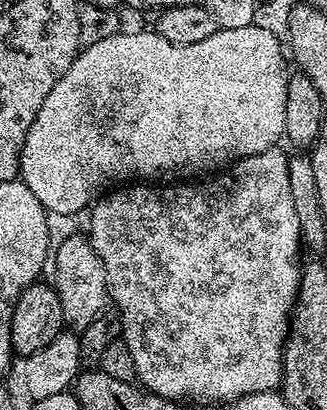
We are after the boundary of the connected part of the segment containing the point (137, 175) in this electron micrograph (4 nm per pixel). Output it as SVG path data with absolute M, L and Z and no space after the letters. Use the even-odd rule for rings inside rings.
M256 26L246 29L218 29L206 41L198 41L198 45L182 45L166 41L166 37L157 35L155 30L136 31L133 35L108 35L97 43L83 48L76 56L70 69L50 89L50 97L42 101L42 109L38 109L38 117L30 125L26 133L24 148L20 154L19 178L42 201L44 210L49 213L63 215L80 215L84 210L100 198L105 189L115 188L117 185L127 184L129 181L156 181L159 175L169 175L172 181L188 181L193 177L204 177L209 173L219 172L254 153L262 153L266 149L277 146L284 134L286 121L286 85L289 72L284 71L284 55L280 52L282 39L266 29Z

